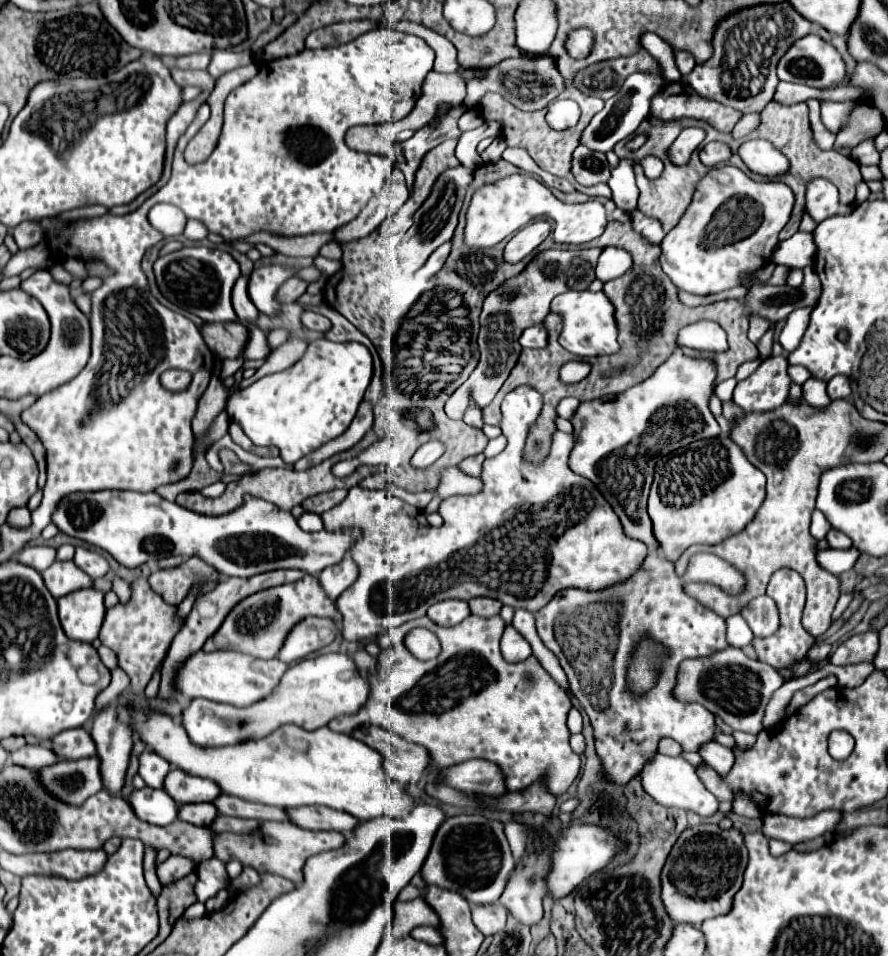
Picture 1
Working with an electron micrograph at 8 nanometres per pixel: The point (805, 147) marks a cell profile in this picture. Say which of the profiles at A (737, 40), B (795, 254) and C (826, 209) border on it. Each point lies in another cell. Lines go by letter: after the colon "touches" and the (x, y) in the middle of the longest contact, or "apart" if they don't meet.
A: touches (765, 106)
B: touches (789, 236)
C: touches (831, 183)

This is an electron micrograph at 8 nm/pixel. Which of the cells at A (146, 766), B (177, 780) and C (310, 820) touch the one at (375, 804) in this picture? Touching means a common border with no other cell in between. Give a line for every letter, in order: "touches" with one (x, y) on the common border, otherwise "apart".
A: touches (161, 757)
B: touches (201, 777)
C: touches (327, 807)

